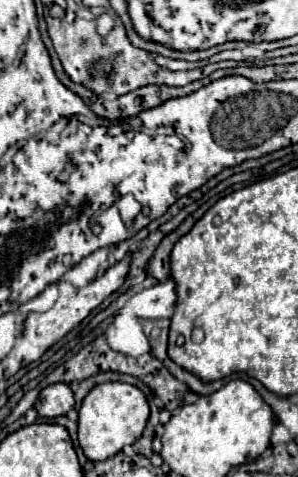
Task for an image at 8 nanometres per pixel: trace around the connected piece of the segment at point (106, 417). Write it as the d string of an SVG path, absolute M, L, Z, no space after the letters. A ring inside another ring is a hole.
M100 383L82 401L78 411L78 443L90 461L114 457L124 445L134 445L148 421L150 407L144 393L128 383Z

